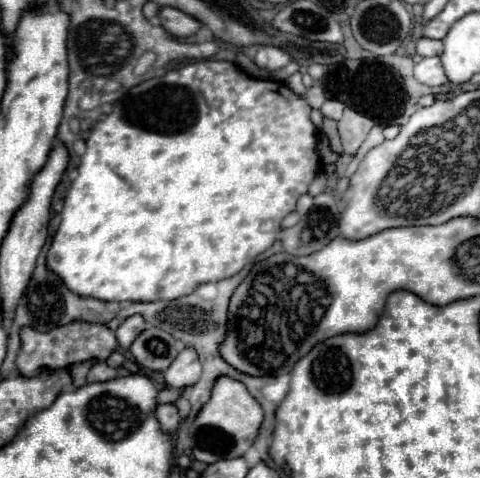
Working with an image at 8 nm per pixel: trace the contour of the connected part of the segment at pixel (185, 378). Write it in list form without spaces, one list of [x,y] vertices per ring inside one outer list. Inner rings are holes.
[[[183,348],[175,358],[175,364],[163,374],[169,388],[191,388],[201,376],[201,364],[193,348]]]

